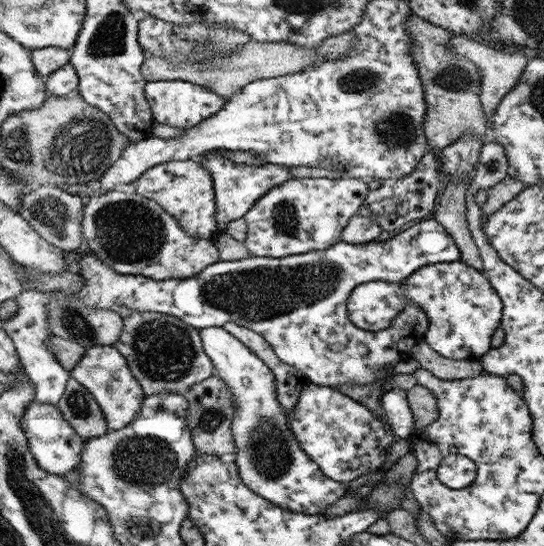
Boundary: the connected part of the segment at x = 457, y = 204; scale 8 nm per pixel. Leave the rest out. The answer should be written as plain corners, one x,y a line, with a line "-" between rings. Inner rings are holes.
471,177
464,179
453,179
449,181
441,200
439,208
435,212
434,221
437,221
457,242
461,250
461,262
477,268
479,271
484,269
482,258
467,227
467,210
465,194
470,187

